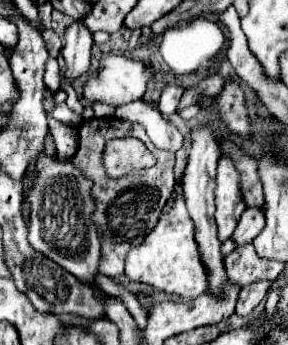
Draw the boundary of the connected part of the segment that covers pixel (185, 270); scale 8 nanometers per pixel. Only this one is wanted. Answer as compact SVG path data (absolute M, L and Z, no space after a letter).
M177 197L177 203L175 203L173 211L167 213L167 215L163 215L159 219L159 223L155 225L155 229L141 241L141 245L133 247L127 253L127 259L125 259L125 277L129 281L151 285L157 291L179 295L181 299L187 299L187 301L199 297L201 293L207 291L207 271L205 271L205 267L201 263L199 251L197 251L197 243L195 243L193 237L195 237L195 229L193 229L193 221L191 221L191 217L189 217L189 213L185 209L185 199Z

